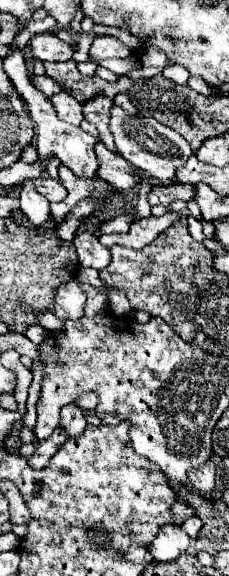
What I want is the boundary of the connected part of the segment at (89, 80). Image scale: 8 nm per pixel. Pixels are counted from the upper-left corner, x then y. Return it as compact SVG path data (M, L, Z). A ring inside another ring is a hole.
M74 60L62 62L62 64L44 62L44 68L46 68L46 76L56 80L78 102L86 102L88 98L92 98L94 94L100 94L100 92L114 98L118 92L127 92L134 84L134 81L126 76L121 77L117 82L106 82L98 76L82 76L78 72Z

